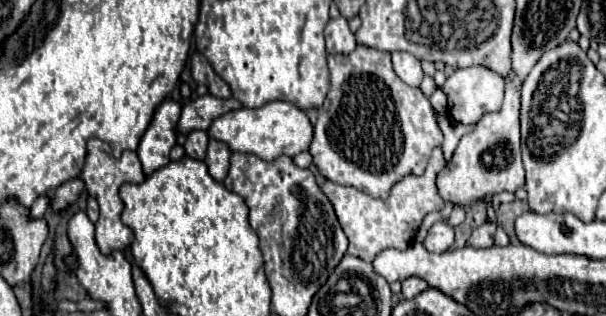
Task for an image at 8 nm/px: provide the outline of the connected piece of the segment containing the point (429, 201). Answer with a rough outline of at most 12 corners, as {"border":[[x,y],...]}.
{"border":[[441,147],[421,177],[403,177],[387,199],[325,181],[349,239],[347,253],[373,261],[407,249],[425,215],[445,201],[435,179]]}

